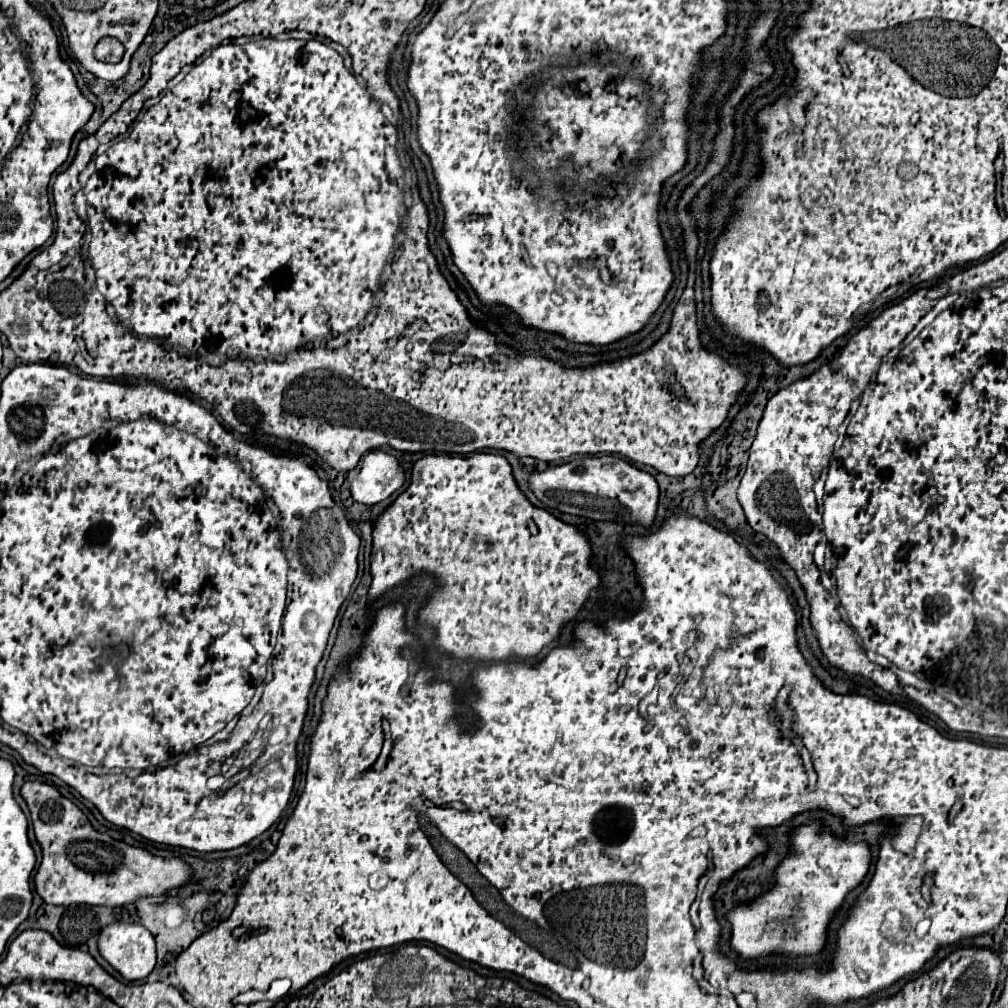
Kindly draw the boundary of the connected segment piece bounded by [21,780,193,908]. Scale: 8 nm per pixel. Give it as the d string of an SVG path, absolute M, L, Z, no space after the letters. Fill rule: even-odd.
M25 782L23 798L31 810L35 836L43 848L43 860L35 876L37 892L47 904L91 904L119 908L147 896L163 896L193 880L193 870L183 858L161 858L145 848L129 846L99 834L87 816L69 798L45 782Z

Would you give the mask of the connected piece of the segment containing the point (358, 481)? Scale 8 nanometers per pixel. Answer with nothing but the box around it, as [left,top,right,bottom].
[351,452,403,506]

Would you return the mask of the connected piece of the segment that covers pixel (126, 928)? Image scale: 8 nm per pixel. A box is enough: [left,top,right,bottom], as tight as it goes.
[99,924,155,982]

